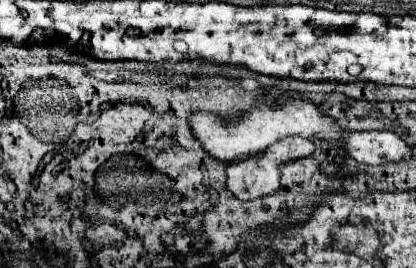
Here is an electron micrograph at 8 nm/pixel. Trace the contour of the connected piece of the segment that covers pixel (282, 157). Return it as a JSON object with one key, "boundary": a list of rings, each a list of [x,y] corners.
{"boundary":[[[284,138],[280,142],[276,142],[274,146],[270,146],[268,150],[264,150],[262,154],[256,154],[256,158],[246,158],[242,162],[236,162],[236,164],[230,164],[226,174],[228,174],[228,188],[230,192],[238,198],[238,200],[256,200],[256,198],[262,198],[262,196],[270,196],[270,194],[276,194],[276,190],[280,188],[280,170],[282,166],[286,166],[288,162],[292,160],[298,160],[298,158],[308,158],[310,154],[314,152],[314,144],[310,140],[304,140],[304,138]]]}

